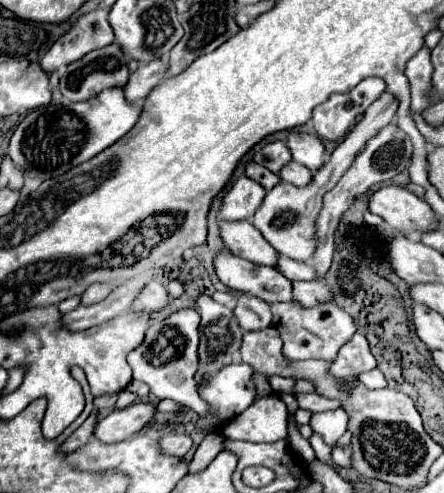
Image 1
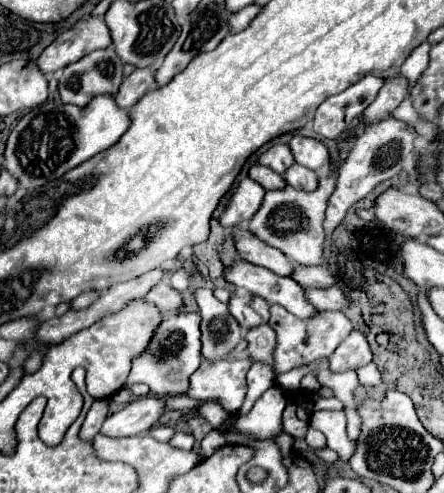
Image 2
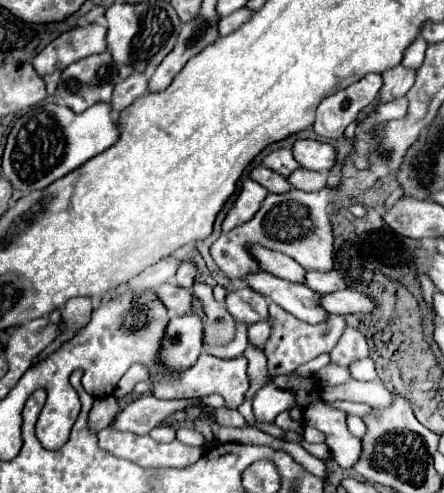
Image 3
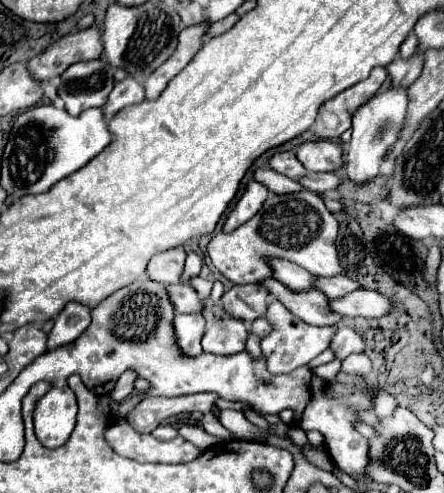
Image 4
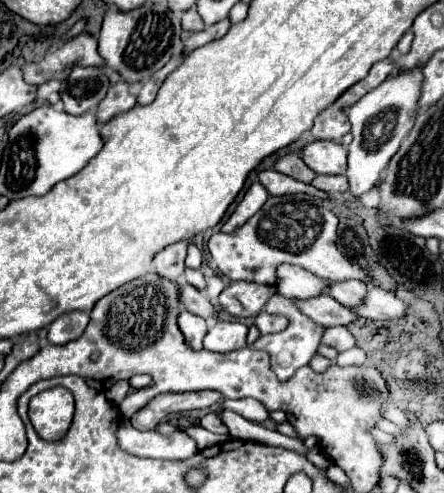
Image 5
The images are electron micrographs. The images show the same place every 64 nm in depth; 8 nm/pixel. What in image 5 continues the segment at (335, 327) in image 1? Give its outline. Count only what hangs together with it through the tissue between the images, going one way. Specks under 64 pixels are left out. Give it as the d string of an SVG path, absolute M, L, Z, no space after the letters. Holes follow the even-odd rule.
M278 292L268 300L268 304L264 306L264 310L286 316L286 318L288 318L288 326L286 326L282 332L268 334L268 336L260 336L260 338L254 342L254 348L268 352L270 358L272 358L272 372L274 372L280 380L288 380L300 366L308 364L308 362L312 360L312 356L318 352L320 342L322 342L322 336L324 336L324 328L318 326L318 324L314 324L312 320L308 320L302 312L298 312L298 308L296 308L294 304L290 304L288 298L280 296Z

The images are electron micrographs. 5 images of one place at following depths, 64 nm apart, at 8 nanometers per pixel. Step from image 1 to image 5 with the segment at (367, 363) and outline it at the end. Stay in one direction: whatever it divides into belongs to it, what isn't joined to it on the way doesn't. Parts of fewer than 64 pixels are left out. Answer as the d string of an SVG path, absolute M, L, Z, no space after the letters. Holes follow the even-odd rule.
M334 326L334 328L326 328L324 344L336 348L338 352L344 352L344 350L350 350L356 346L356 338L352 338L352 334L346 326Z

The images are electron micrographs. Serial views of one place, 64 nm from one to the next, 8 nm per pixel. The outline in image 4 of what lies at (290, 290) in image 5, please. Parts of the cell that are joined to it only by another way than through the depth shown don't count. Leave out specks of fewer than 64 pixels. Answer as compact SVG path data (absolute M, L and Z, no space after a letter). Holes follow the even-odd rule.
M270 258L268 260L270 268L272 268L272 276L276 280L280 280L282 284L288 284L288 288L292 290L304 290L304 288L312 288L312 280L314 276L310 272L306 272L304 268L300 268L298 264L284 260L284 258Z

